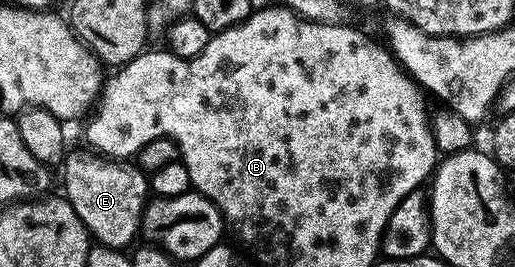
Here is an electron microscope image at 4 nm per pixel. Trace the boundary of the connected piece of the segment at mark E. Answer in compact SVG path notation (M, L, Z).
M76 152L63 161L63 195L74 206L78 218L88 227L88 235L97 245L124 250L141 231L144 206L150 199L150 180L139 167L99 154L83 156Z

